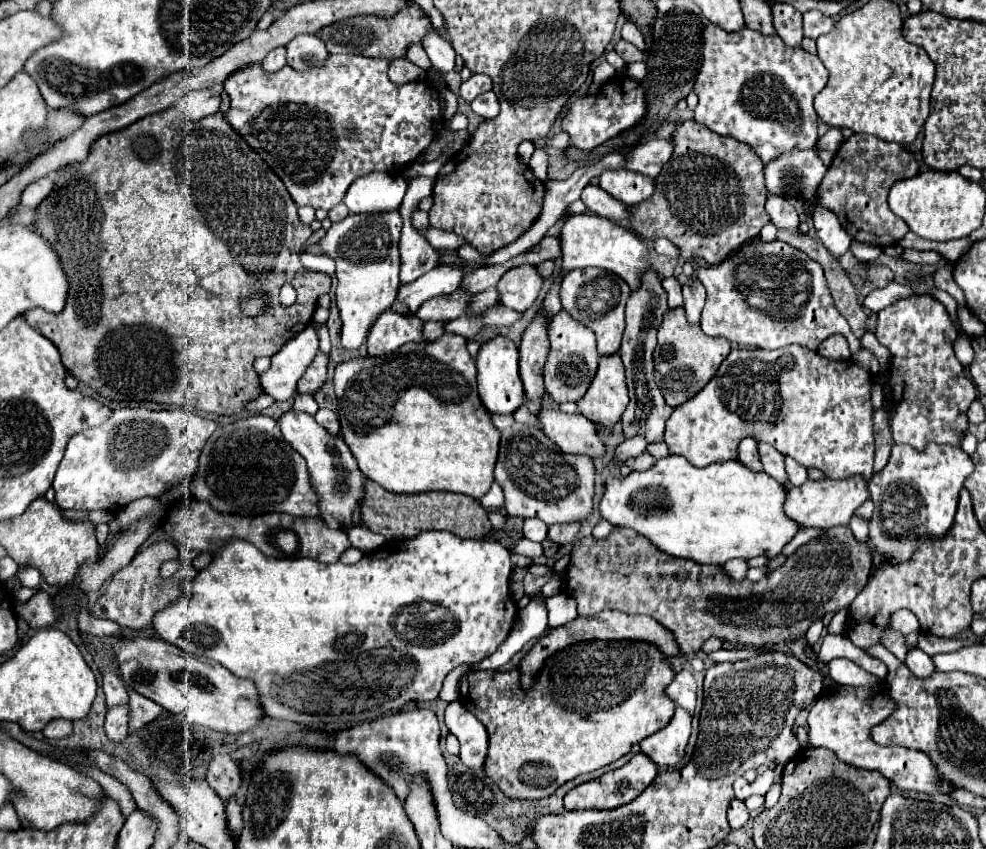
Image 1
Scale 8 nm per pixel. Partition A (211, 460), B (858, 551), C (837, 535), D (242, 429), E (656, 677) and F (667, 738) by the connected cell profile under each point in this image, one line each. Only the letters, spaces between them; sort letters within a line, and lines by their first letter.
A D
B C
E
F

